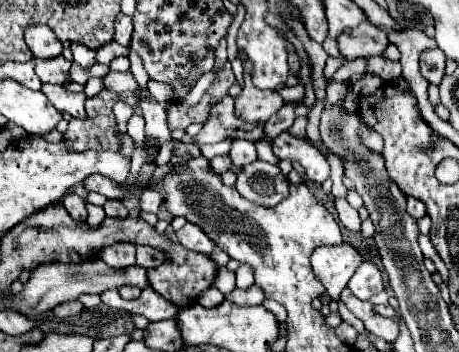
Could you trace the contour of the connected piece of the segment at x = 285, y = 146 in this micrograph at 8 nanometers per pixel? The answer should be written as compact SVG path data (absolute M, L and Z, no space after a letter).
M283 131L273 141L273 153L279 159L299 161L303 165L303 169L307 171L307 177L311 181L323 183L329 177L329 163L327 163L327 159L307 139L297 139L297 137L291 137L287 131Z

